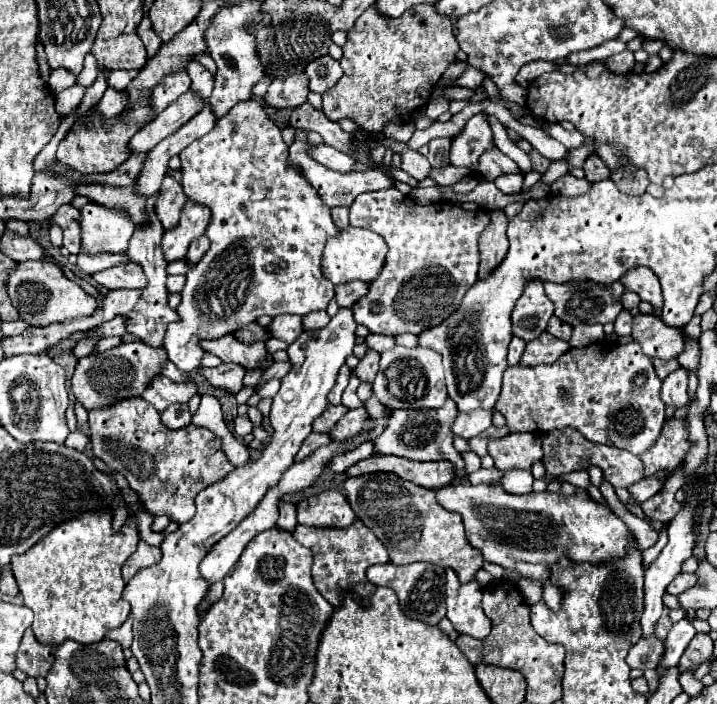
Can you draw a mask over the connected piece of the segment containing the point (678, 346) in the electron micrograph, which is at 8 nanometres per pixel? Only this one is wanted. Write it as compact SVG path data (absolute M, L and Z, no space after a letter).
M635 315L631 337L643 347L643 353L651 359L679 357L683 351L683 337L677 327L665 325L655 315Z

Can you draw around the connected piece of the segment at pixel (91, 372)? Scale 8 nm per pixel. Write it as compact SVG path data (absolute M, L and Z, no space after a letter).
M141 341L123 343L99 355L87 355L77 361L77 369L71 379L73 395L85 405L85 409L109 407L127 397L139 397L145 391L147 383L161 373L165 361L167 355L163 349L153 349Z

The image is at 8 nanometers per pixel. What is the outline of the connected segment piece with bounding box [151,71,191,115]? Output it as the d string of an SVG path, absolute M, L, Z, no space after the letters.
M179 71L179 73L173 73L173 75L167 75L163 79L163 83L159 83L151 95L151 101L153 101L153 111L155 115L161 113L171 101L175 101L179 95L183 95L187 89L189 89L191 81L189 81L189 75L185 71Z

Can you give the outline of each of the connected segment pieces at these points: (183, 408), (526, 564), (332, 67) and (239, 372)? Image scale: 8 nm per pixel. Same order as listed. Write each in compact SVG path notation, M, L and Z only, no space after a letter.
M173 405L173 407L167 407L163 413L161 413L161 419L167 427L171 429L181 429L185 425L191 423L191 411L189 411L189 405Z
M453 483L437 489L435 499L443 509L461 515L467 541L483 553L485 561L537 579L543 587L543 599L553 611L561 607L563 595L549 581L549 563L557 563L561 555L569 555L577 563L609 563L623 557L629 547L627 525L611 509L587 497L583 489L573 497L547 491L519 497L505 493L499 485Z
M329 55L321 57L321 59L315 59L313 63L307 65L305 69L307 77L309 77L309 87L311 91L315 93L325 93L329 91L331 87L337 85L337 81L341 79L343 71L341 71L341 65L339 61L331 59Z
M221 363L219 367L213 367L213 369L199 369L211 385L215 387L221 387L233 395L239 393L239 389L243 387L241 379L245 377L245 367L237 365L237 363Z

